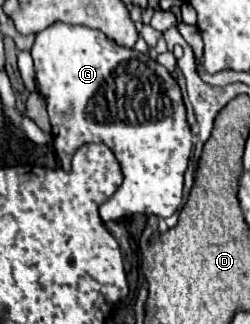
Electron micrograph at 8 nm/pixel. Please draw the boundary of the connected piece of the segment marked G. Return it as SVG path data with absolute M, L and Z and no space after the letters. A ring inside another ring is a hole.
M62 22L36 34L32 58L62 170L70 170L72 156L88 142L106 144L122 168L122 184L98 208L102 222L134 214L172 216L182 204L184 172L192 154L192 132L172 74L148 54L122 48L100 30Z

